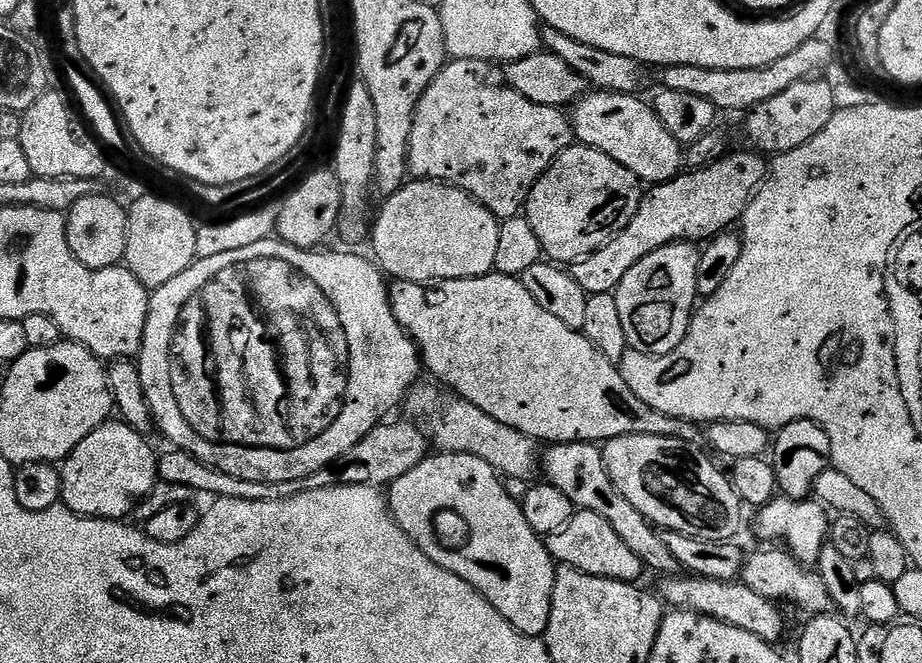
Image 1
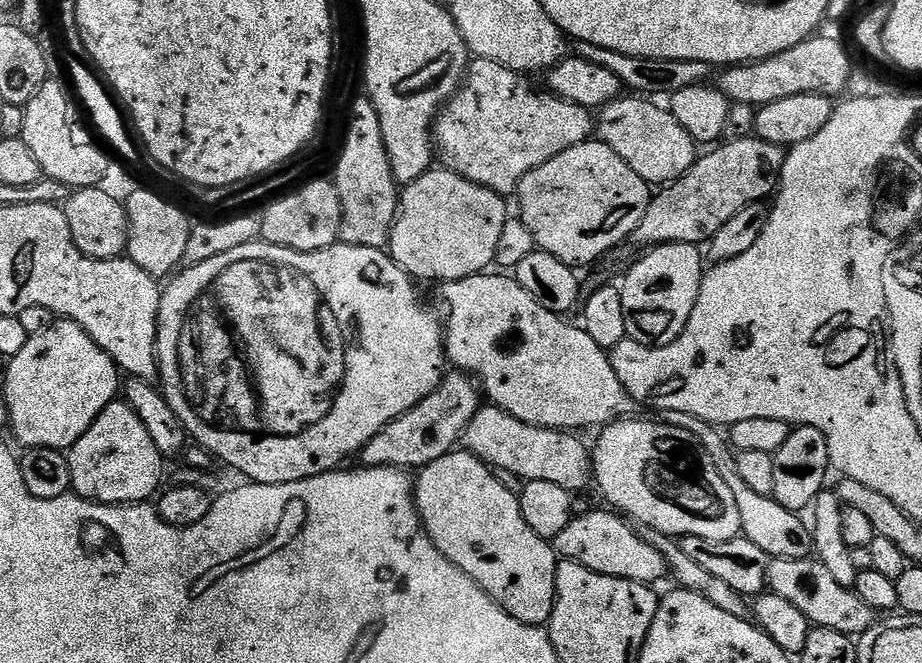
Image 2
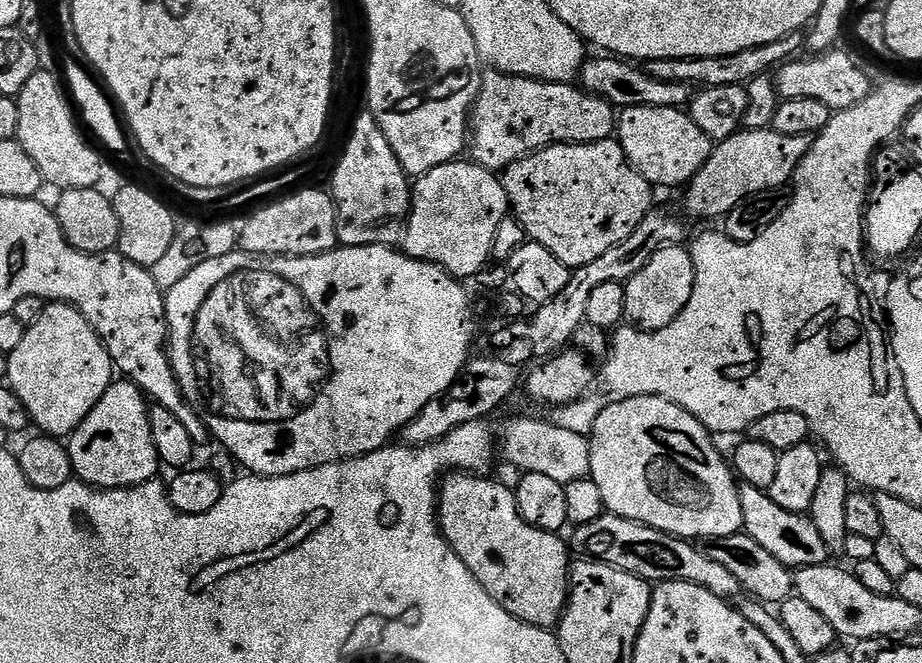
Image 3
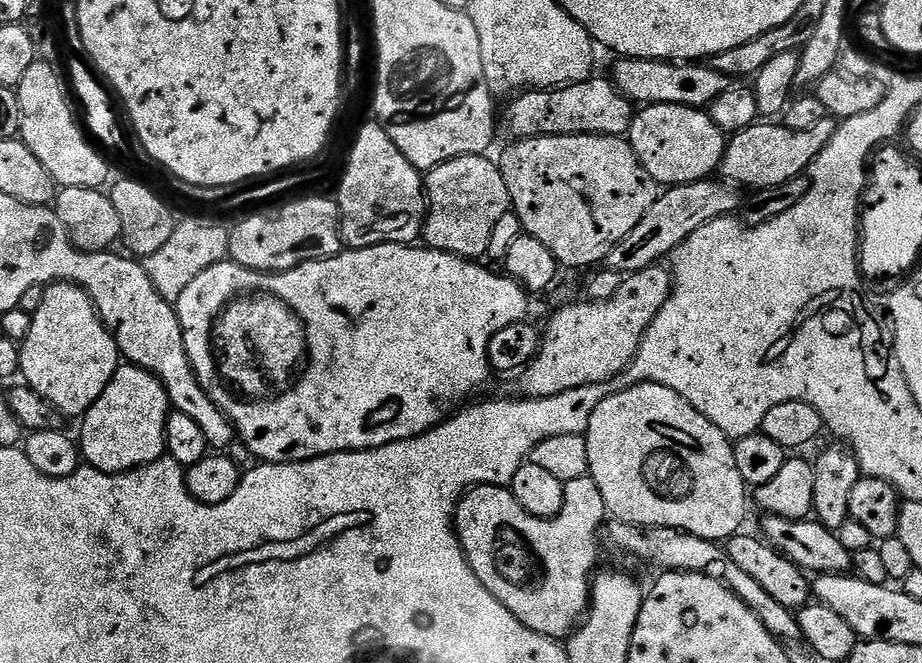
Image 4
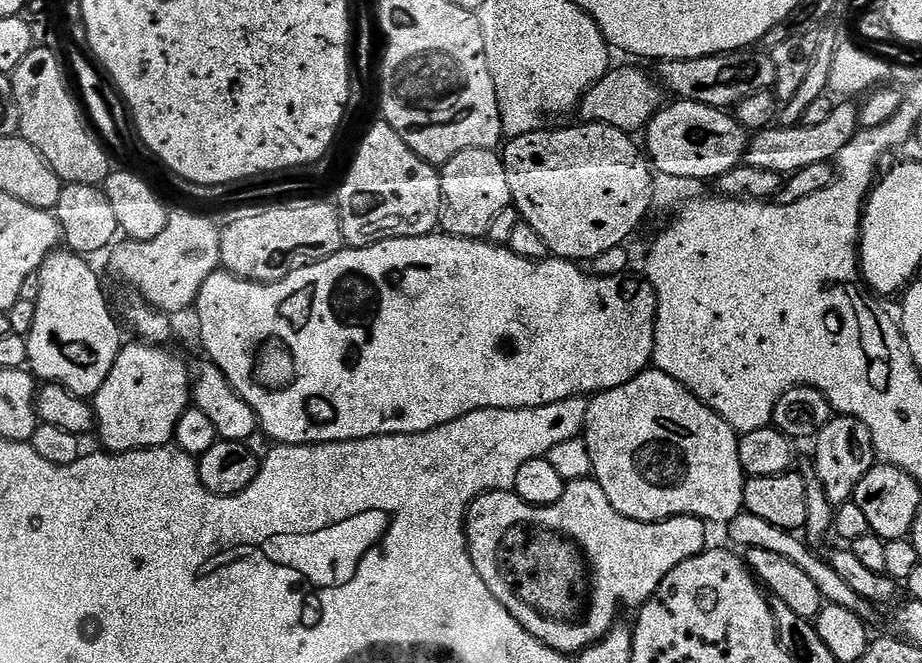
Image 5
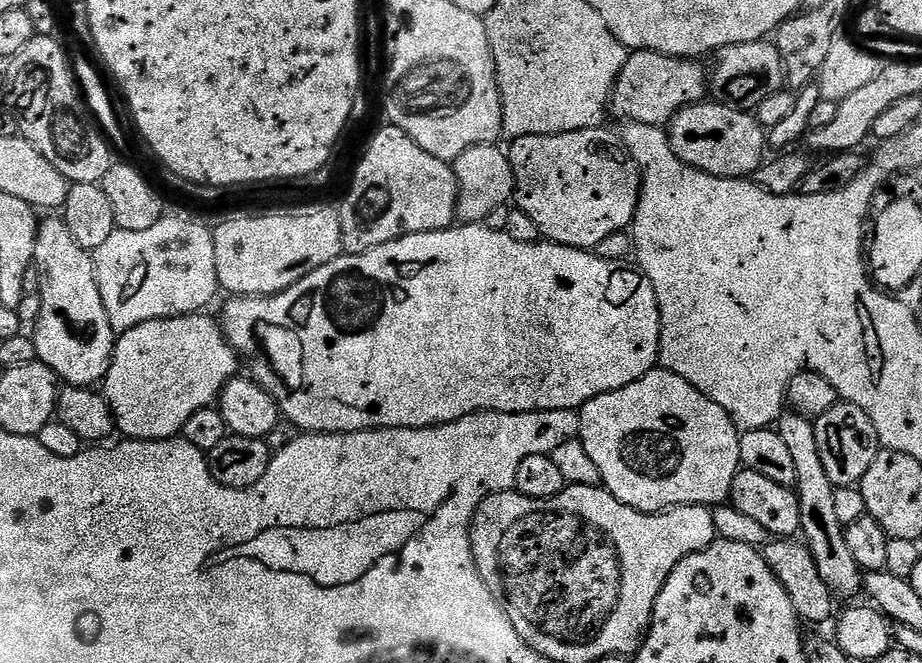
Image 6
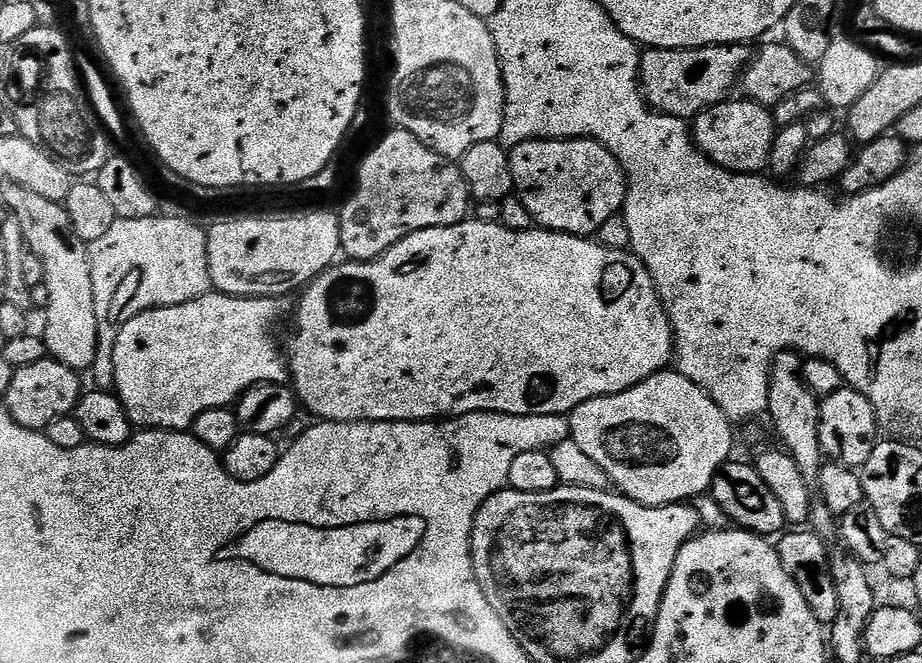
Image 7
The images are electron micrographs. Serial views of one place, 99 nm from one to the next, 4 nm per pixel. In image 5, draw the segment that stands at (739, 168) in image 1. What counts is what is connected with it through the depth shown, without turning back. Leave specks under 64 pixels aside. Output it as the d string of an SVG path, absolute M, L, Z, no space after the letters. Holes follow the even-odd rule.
M836 102L832 105L830 115L818 126L805 124L794 128L773 126L755 133L748 141L743 163L758 166L758 170L774 170L781 174L806 170L806 166L814 166L818 162L835 161L859 131L861 131L859 107L852 102Z

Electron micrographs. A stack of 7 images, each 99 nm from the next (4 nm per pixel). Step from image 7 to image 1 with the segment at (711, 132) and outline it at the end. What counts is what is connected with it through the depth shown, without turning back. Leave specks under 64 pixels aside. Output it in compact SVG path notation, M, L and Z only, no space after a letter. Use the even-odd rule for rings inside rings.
M592 90L581 100L576 101L570 112L570 119L575 139L579 143L586 145L587 148L602 150L602 154L610 154L614 162L626 166L626 170L630 170L630 174L634 174L645 185L651 186L673 180L682 171L682 165L686 160L682 145L674 138L674 134L670 134L670 130L666 130L666 126L662 126L658 114L647 99L617 92Z

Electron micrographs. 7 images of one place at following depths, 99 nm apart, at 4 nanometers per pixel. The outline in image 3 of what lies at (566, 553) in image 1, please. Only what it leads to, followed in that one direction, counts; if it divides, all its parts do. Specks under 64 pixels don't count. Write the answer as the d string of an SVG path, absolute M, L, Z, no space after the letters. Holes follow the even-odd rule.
M602 514L597 520L579 525L575 531L572 540L570 536L570 548L573 553L580 552L576 554L581 557L601 560L604 564L626 570L649 582L677 580L700 584L710 590L710 594L729 602L735 601L741 595L738 578L734 578L734 574L726 570L726 566L714 562L714 558L706 555L691 540L683 540L680 536L671 536L657 528L639 524L636 520L611 514Z

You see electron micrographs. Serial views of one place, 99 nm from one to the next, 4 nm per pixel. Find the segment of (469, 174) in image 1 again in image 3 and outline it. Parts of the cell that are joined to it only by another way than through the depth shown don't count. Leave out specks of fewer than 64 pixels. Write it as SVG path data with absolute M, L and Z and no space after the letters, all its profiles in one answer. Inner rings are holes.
M488 70L483 73L480 92L476 95L476 103L472 105L470 152L476 155L473 156L475 163L481 164L483 168L503 170L523 156L550 144L593 144L599 140L613 139L617 119L617 113L608 101L601 96L592 96L575 83L549 84L525 76L511 76L505 72Z

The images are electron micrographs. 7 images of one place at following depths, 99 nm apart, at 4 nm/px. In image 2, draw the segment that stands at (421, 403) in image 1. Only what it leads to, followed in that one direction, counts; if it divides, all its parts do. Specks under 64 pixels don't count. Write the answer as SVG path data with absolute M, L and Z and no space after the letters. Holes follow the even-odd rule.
M482 406L478 414L470 418L470 426L466 426L462 444L485 464L501 473L509 472L517 476L520 482L555 482L557 486L581 484L587 489L594 480L592 453L589 445L584 445L576 436L579 435L568 430L527 424L506 414L501 408Z

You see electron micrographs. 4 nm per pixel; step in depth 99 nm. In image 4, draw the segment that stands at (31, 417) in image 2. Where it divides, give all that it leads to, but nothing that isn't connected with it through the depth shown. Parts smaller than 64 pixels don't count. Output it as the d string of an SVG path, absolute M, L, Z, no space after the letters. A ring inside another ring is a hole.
M67 282L47 285L42 306L32 313L30 334L20 344L19 375L23 383L53 404L65 418L80 418L106 390L121 363L116 339L101 322L88 293Z

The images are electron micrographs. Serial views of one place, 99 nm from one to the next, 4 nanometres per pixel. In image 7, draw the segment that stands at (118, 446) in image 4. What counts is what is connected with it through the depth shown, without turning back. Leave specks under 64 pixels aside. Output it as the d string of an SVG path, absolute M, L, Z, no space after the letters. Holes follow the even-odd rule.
M209 290L205 296L194 298L190 302L182 302L178 306L151 308L134 318L130 318L120 328L118 342L114 346L114 391L119 396L128 412L130 422L140 430L171 430L182 432L191 429L193 422L206 410L226 408L235 405L244 393L259 384L282 384L289 379L290 368L283 359L276 360L276 348L272 344L264 344L264 336L272 332L272 326L280 318L281 301L267 296L228 296L225 292Z

